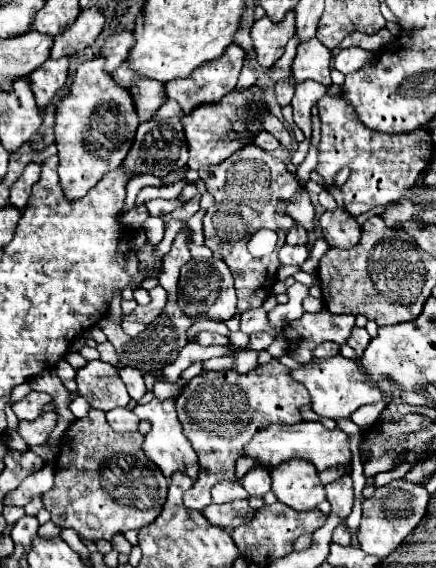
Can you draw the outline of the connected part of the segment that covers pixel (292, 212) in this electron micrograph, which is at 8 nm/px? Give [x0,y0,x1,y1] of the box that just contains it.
[286,189,316,233]

